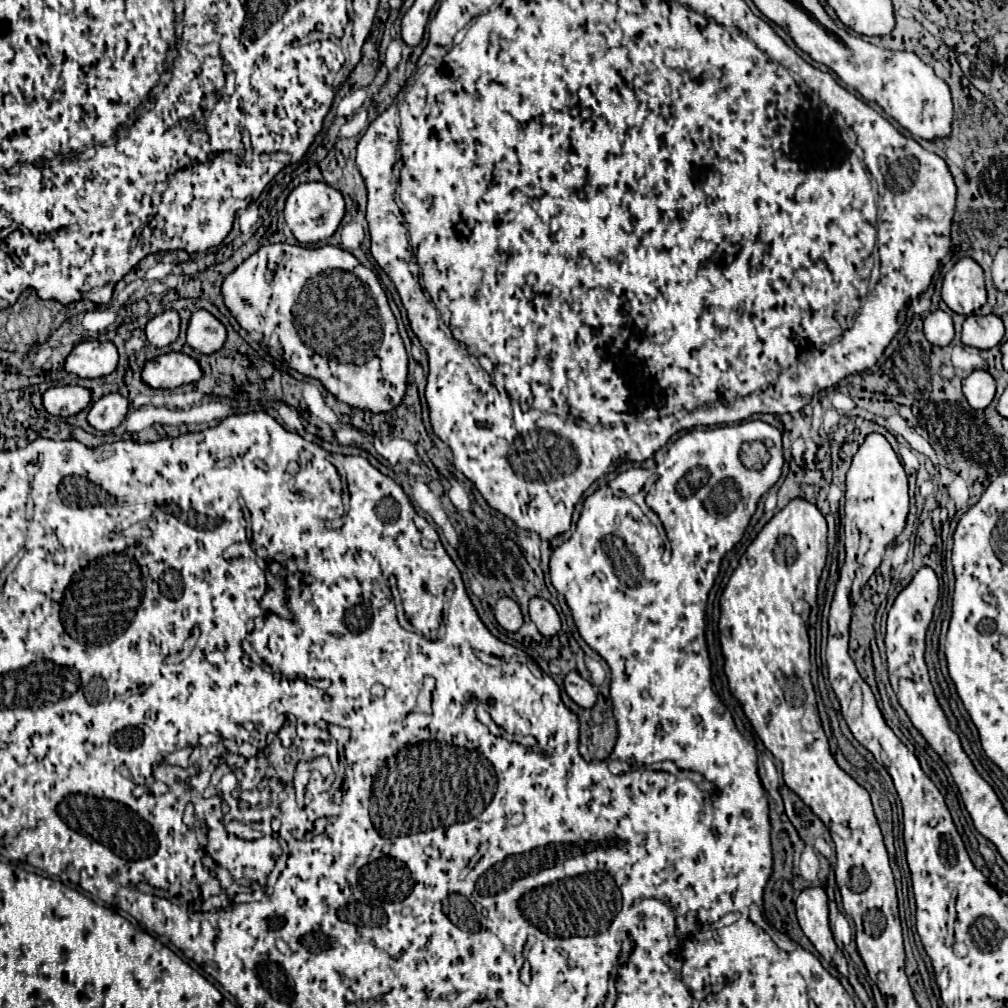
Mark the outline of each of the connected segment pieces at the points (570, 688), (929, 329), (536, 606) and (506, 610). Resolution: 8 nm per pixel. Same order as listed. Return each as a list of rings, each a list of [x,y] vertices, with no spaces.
[[[570,672],[564,680],[566,694],[582,708],[592,708],[596,704],[596,692],[588,680],[584,680],[578,672]]]
[[[934,310],[924,320],[926,340],[934,346],[948,346],[954,338],[952,318],[944,310]]]
[[[542,598],[530,600],[530,620],[536,624],[538,632],[546,638],[556,636],[562,628],[558,612],[554,610],[554,606],[548,600],[542,600]]]
[[[500,598],[494,606],[494,616],[498,620],[498,624],[510,632],[518,632],[520,626],[524,624],[522,620],[522,612],[520,606],[512,600],[512,598]]]

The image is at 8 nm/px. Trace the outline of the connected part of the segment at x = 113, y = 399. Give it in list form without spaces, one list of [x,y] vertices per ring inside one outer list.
[[[108,394],[92,404],[88,412],[88,422],[100,432],[110,432],[126,418],[126,412],[128,400],[120,394]]]

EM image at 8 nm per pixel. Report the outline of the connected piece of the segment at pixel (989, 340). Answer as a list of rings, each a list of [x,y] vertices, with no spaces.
[[[994,314],[968,316],[962,328],[962,344],[978,350],[990,350],[1004,338],[1004,324]]]

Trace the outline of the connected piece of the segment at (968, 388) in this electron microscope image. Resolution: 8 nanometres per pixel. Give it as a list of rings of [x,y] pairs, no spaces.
[[[974,370],[962,382],[962,390],[972,408],[984,410],[996,394],[996,384],[994,384],[994,378],[986,370]]]

